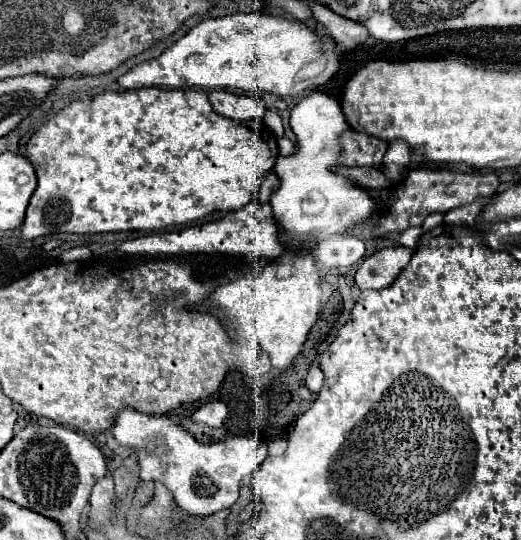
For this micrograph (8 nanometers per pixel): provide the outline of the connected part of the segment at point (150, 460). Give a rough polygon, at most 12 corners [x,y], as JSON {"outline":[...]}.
{"outline":[[120,408],[112,436],[136,450],[188,514],[238,500],[268,456],[241,435],[200,442],[168,414]]}

